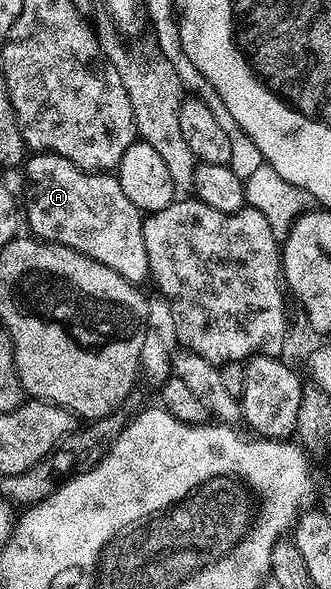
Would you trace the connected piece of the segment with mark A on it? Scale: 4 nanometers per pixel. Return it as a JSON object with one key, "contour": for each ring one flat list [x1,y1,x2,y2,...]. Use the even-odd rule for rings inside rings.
{"contour":[[33,153,32,156,24,162,23,170,25,169,25,181,29,184,29,202,25,205,25,215,23,217,29,220,28,232,32,236,42,240,50,241,56,245,63,247,71,247,75,251,79,251,83,255,87,255,91,259,98,261,103,267,111,267,111,271,115,271,119,275,123,275,123,279,127,279,131,284,140,286,141,280,146,280,149,277,149,256,147,255,147,247,143,243,143,214,140,209,135,207,135,203,131,203,131,199,127,199,127,195,123,195,121,184,117,182,116,176,110,175,105,171,86,171,81,169,75,163,71,163,67,159,63,159,54,153]]}

